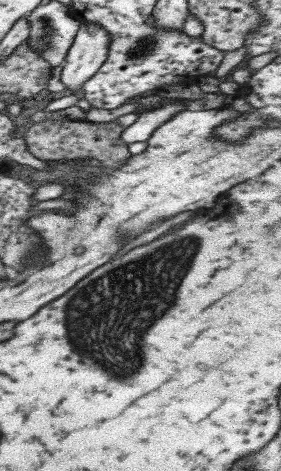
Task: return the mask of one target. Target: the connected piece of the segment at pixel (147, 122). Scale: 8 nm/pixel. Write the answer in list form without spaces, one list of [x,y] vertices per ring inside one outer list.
[[[167,100],[152,110],[142,111],[131,125],[123,129],[120,135],[121,142],[127,145],[131,142],[146,141],[153,130],[162,126],[162,122],[166,122],[166,118],[172,118],[174,112],[180,112],[185,108],[186,106],[180,102]]]

